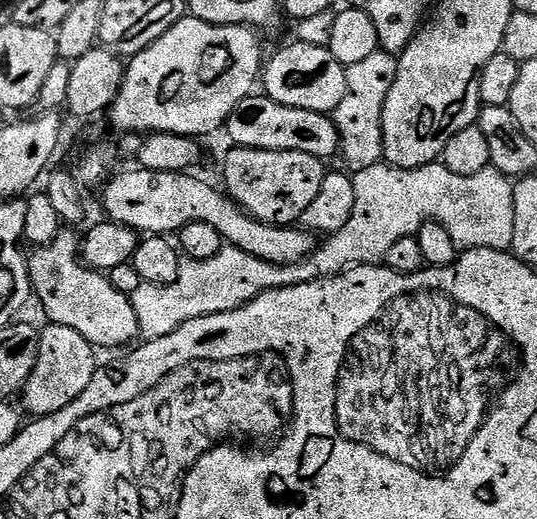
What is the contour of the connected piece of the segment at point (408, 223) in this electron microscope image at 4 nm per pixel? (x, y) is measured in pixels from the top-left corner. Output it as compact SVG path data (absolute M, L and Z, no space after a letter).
M383 161L353 174L352 178L355 199L349 222L302 261L279 265L241 249L225 247L214 259L185 260L174 283L141 283L138 291L130 295L141 334L148 339L165 337L190 319L234 311L271 289L294 287L298 283L317 281L319 277L339 277L355 265L381 264L398 240L415 236L425 221L437 221L446 227L457 248L511 250L513 182L494 168L486 168L478 175L462 176L454 175L440 161L416 169L395 168Z

